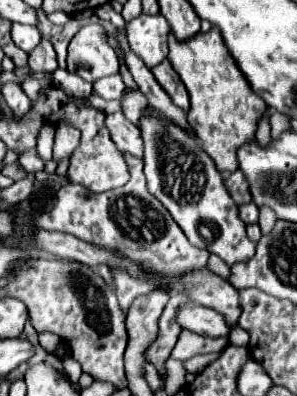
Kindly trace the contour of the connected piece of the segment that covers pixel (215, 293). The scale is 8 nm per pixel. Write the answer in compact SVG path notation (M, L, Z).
M199 269L175 283L169 283L169 289L187 293L195 303L211 307L217 313L225 315L231 327L230 344L235 346L249 344L250 335L237 323L241 317L241 305L239 305L239 293L231 283L223 281L219 275L211 273L209 269Z

